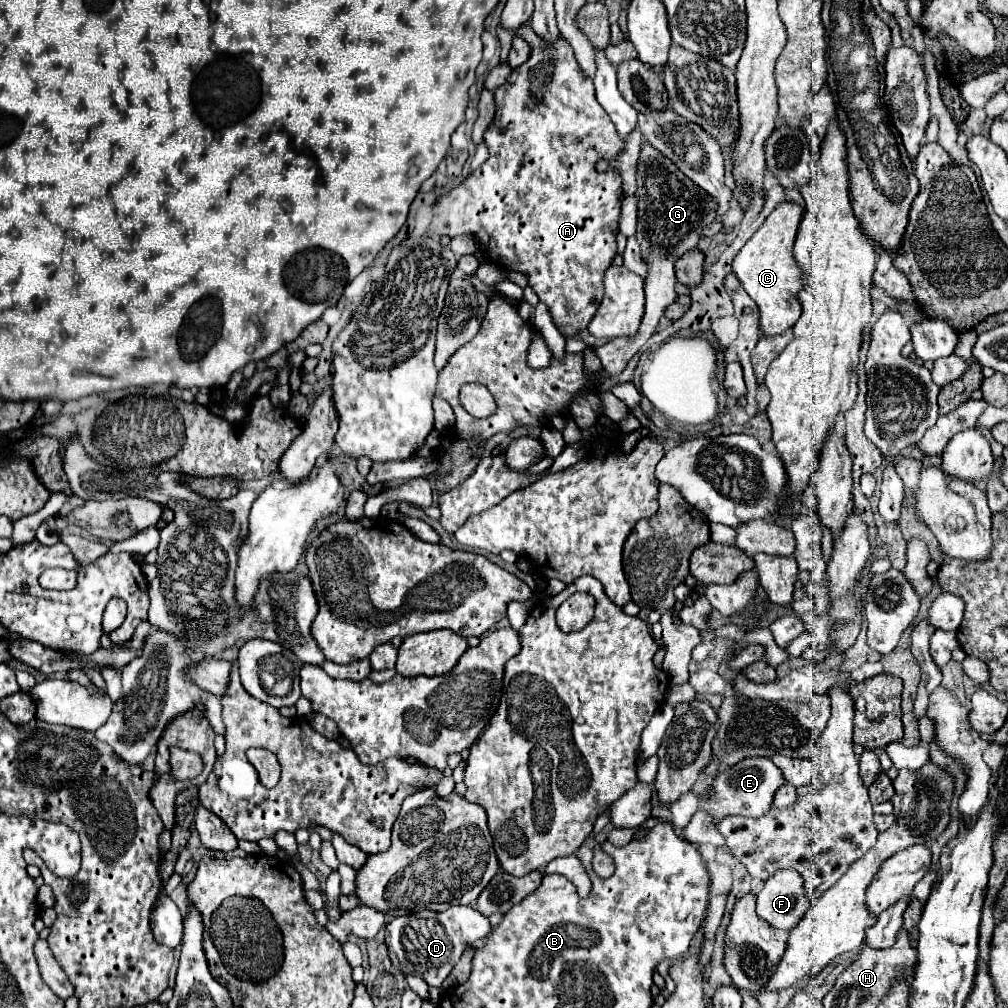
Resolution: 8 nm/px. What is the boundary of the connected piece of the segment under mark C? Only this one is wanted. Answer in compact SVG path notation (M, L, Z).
M779 203L755 231L755 235L741 247L733 263L733 273L739 277L741 287L749 293L761 311L761 331L765 335L783 333L787 327L793 327L801 315L799 299L795 299L795 295L803 285L803 271L793 257L793 243L801 225L801 217L803 207L797 203Z

